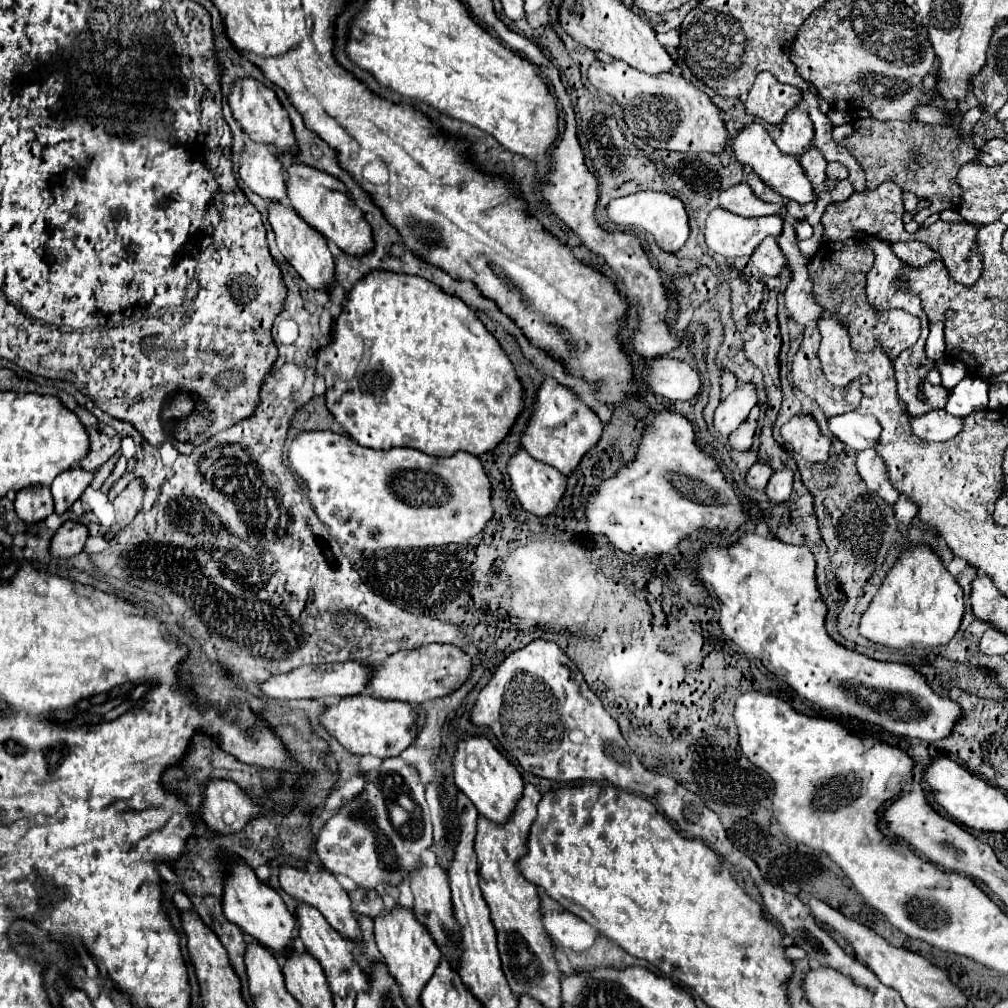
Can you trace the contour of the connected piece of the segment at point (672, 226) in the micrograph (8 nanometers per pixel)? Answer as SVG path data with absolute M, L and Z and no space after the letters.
M643 191L643 193L633 193L627 197L613 199L607 205L607 215L619 227L641 227L641 229L645 229L647 233L651 233L655 237L657 245L667 253L679 251L689 237L689 219L687 219L685 207L677 197L667 195L667 193Z

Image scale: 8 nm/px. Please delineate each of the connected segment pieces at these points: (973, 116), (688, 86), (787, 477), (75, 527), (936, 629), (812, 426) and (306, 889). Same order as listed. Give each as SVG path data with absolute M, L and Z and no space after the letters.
M976 107L968 110L965 114L962 115L958 129L961 131L963 137L971 135L976 122L981 117L981 114L982 112L980 107Z
M597 59L591 63L587 77L599 93L607 93L619 103L629 131L635 137L657 145L657 149L719 153L727 141L727 131L723 119L719 117L719 109L707 93L699 91L683 75L673 75L669 71L647 75L629 67L621 59L611 59L609 63Z
M777 471L771 475L767 487L765 487L765 493L769 497L771 503L775 505L781 505L789 499L789 493L791 493L791 485L793 485L793 473L791 471Z
M65 521L61 529L53 535L49 553L51 557L73 557L83 551L83 545L87 541L89 533L87 527L75 521Z
M917 545L905 551L885 577L879 593L861 617L859 633L885 647L895 647L895 639L903 639L911 641L909 645L915 649L931 649L947 645L955 637L961 615L963 591L955 577L943 567L937 553L929 547Z
M795 415L789 423L781 427L781 437L805 461L825 463L829 459L831 441L825 435L821 435L811 415Z
M283 865L279 871L279 883L285 889L285 893L289 893L291 897L305 901L313 907L317 907L321 911L321 915L327 919L327 923L343 933L347 939L357 939L357 921L353 919L353 909L351 909L351 901L347 891L341 887L341 883L337 881L337 877L327 871L327 869L317 869L315 873L307 873L299 867L291 867L291 865Z

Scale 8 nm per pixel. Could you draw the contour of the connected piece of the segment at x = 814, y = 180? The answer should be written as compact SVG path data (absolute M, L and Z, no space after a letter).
M811 147L809 153L805 153L805 155L799 157L799 163L801 163L805 175L809 177L813 189L819 189L825 183L825 179L827 179L827 175L825 175L827 161L821 157L821 153L817 153L815 147Z

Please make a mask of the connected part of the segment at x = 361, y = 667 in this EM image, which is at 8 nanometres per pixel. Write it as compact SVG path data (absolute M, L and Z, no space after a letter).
M349 661L349 663L333 663L325 667L297 667L283 675L273 675L261 683L261 691L269 699L323 699L323 697L349 697L359 695L365 691L367 683L367 667L363 661Z

